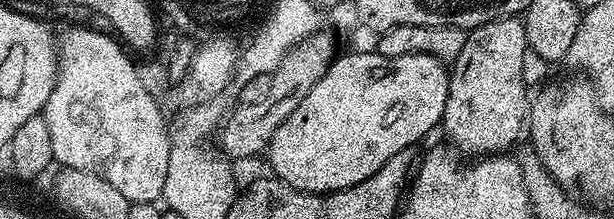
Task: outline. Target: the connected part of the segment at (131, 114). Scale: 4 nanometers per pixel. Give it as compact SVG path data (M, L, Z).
M77 26L66 34L55 32L49 49L55 56L55 64L53 66L52 63L46 92L37 103L35 113L47 128L53 158L98 170L133 198L156 195L167 168L169 133L165 127L163 108L161 110L144 72L132 62L134 59L127 53L126 47L112 33L104 34L101 30L84 30Z

